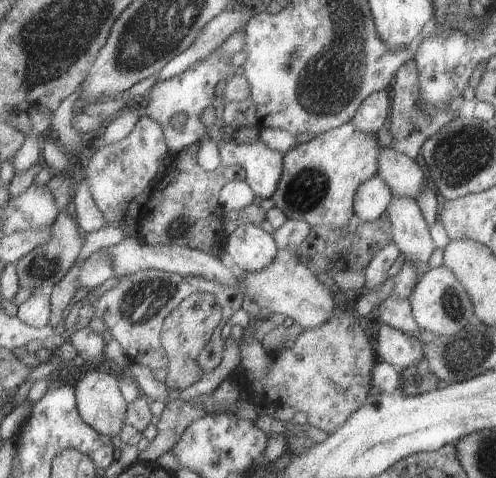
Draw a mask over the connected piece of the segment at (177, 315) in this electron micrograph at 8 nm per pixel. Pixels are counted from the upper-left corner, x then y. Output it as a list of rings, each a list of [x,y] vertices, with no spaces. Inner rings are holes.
[[[208,293],[189,294],[189,297],[183,298],[183,301],[179,302],[179,305],[164,318],[160,329],[160,344],[168,360],[164,382],[168,389],[182,391],[201,379],[204,371],[195,358],[210,340],[220,319],[219,304]]]

